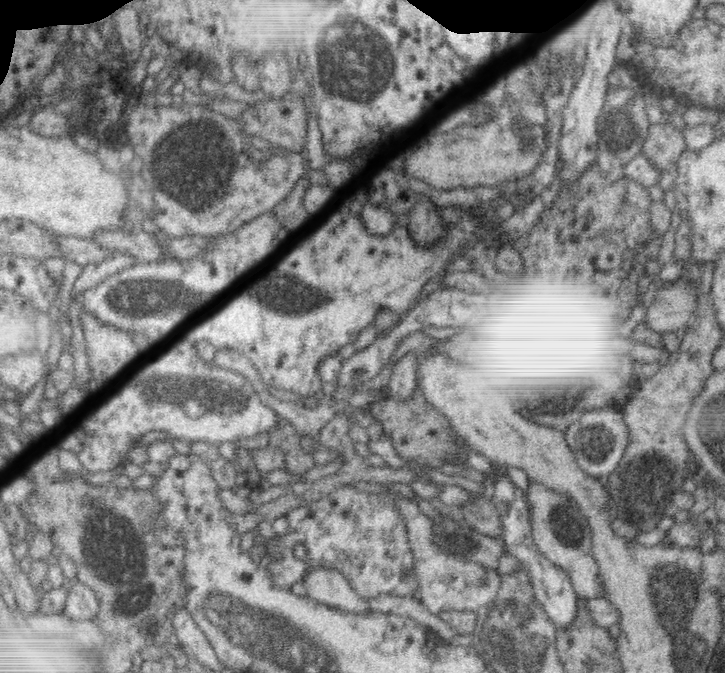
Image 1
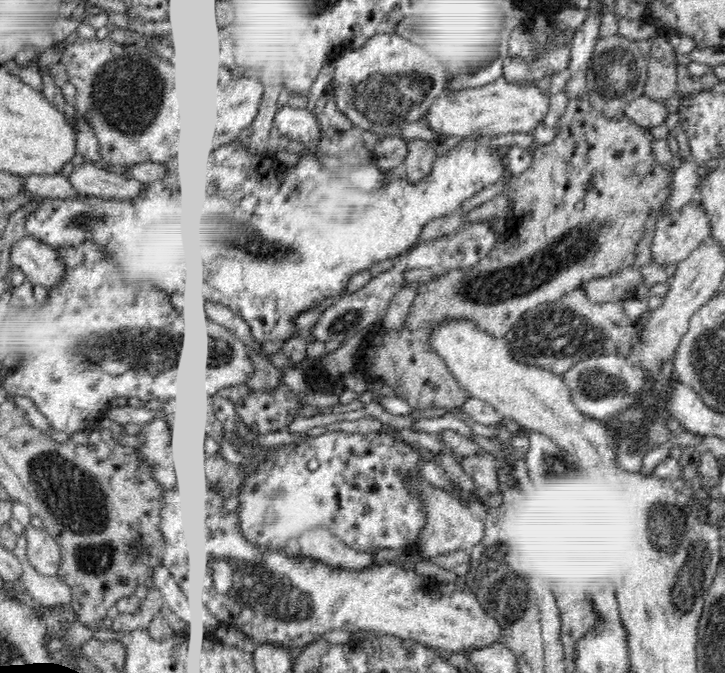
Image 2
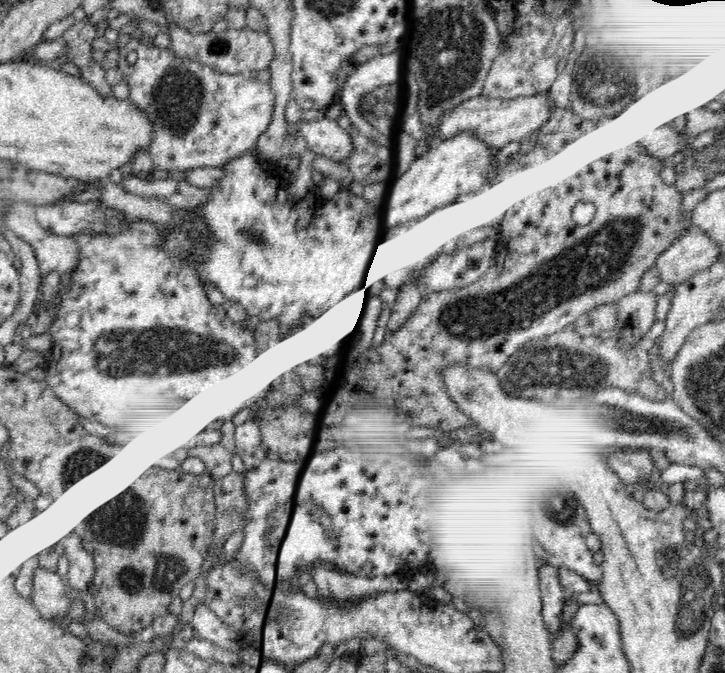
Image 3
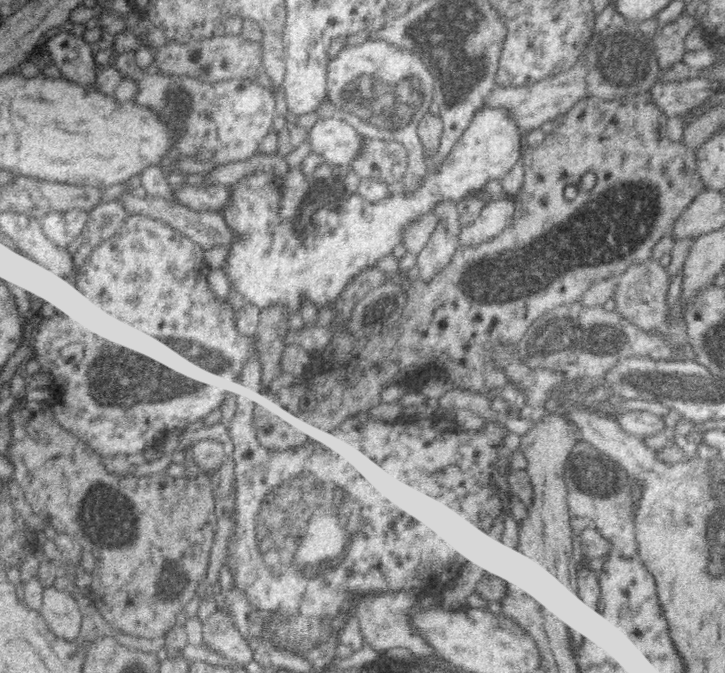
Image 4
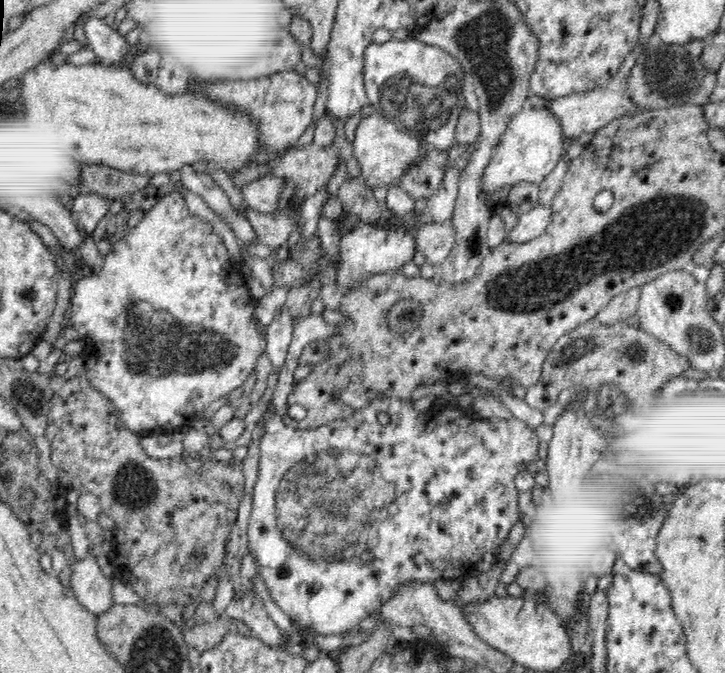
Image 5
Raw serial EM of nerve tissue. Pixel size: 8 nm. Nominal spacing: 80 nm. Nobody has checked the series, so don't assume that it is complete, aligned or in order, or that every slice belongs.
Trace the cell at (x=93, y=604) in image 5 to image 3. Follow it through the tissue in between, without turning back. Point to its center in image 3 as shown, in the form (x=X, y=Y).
(x=49, y=595)

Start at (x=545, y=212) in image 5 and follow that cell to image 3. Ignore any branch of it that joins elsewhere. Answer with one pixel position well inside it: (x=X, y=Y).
(x=465, y=266)

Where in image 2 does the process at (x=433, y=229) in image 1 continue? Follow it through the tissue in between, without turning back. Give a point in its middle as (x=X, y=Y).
(x=422, y=155)

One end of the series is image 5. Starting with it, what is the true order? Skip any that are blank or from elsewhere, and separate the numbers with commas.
5, 4, 3, 2, 1

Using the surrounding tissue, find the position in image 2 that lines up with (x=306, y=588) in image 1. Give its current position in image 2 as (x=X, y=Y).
(x=291, y=536)

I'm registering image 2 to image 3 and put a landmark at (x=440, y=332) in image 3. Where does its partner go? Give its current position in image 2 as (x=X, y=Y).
(x=448, y=303)

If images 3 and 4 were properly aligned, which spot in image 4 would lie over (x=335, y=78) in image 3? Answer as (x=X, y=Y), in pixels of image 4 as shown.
(x=324, y=76)

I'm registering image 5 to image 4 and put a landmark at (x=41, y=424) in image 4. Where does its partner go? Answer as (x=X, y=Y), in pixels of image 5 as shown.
(x=75, y=391)

